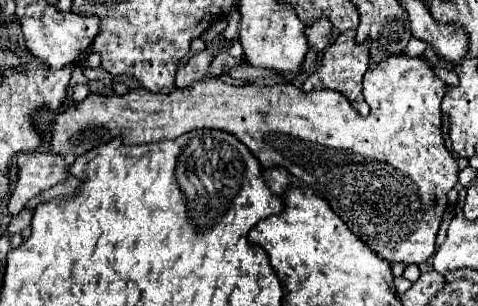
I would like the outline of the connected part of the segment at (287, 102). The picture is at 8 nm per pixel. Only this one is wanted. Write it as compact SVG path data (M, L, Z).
M399 51L395 55L389 55L387 61L381 61L377 63L373 69L369 69L363 77L363 93L365 93L365 101L369 103L371 107L371 113L367 117L363 117L359 111L355 111L355 107L347 101L347 97L343 97L341 93L337 91L329 91L329 89L313 89L313 91L301 91L295 83L279 83L279 85L245 85L245 87L235 87L235 85L229 85L229 83L223 83L221 79L207 79L207 81L197 81L189 87L183 87L183 89L175 89L173 93L169 95L161 95L161 93L153 93L153 91L147 91L143 87L139 89L133 89L129 91L127 95L97 95L97 93L91 93L89 97L85 97L81 103L75 103L75 105L69 105L63 109L63 113L55 115L55 119L49 123L49 131L51 131L51 141L49 141L49 147L55 155L61 155L61 157L69 157L69 155L83 155L87 153L89 149L97 147L97 145L103 145L115 137L123 137L123 141L127 145L139 145L139 143L153 143L153 141L161 141L161 139L177 139L179 135L187 133L187 131L193 131L193 129L225 129L229 133L233 133L235 137L239 137L249 149L251 153L255 153L255 157L261 161L263 169L275 169L277 165L285 167L291 175L299 177L305 185L309 185L313 191L321 193L321 197L331 205L331 209L349 225L349 229L359 237L363 239L373 251L377 251L379 257L383 259L389 259L391 263L397 263L397 261L403 261L403 263L425 263L433 251L435 251L435 237L437 237L437 229L441 225L441 215L445 211L445 203L447 203L447 193L455 187L457 183L457 173L459 173L459 165L455 161L455 157L447 151L445 147L445 139L443 139L443 119L441 119L441 99L443 99L443 93L447 91L447 83L443 79L437 77L437 73L433 71L431 63L427 61L425 55L417 55L417 57L409 57L405 55L405 51Z

